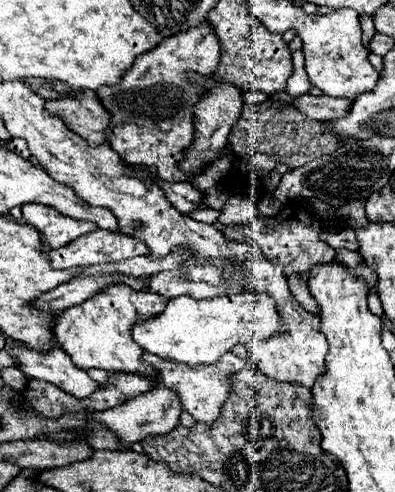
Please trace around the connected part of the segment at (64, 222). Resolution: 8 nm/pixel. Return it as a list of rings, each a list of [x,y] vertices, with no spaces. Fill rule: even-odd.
[[[38,203],[22,205],[22,217],[32,227],[38,227],[38,231],[42,233],[42,239],[52,249],[60,249],[60,247],[68,245],[70,241],[74,241],[76,237],[96,229],[94,223],[70,219],[70,217],[58,213],[54,207],[38,205]]]

